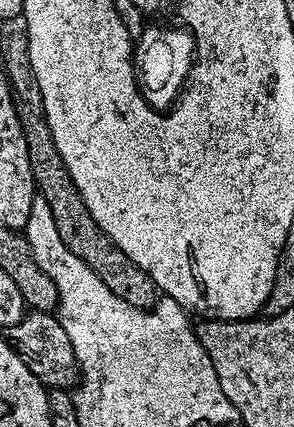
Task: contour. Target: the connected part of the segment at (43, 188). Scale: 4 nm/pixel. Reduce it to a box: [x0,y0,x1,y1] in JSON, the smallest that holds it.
[17,102,159,308]

